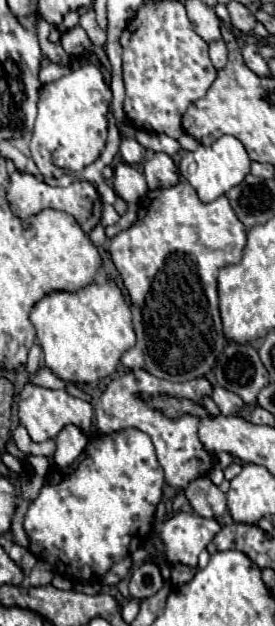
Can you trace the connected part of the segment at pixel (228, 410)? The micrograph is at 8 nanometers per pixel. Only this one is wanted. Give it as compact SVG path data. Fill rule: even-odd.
M214 387L212 389L212 399L218 405L222 415L238 415L238 411L244 407L244 401L236 393L232 393L224 387Z

